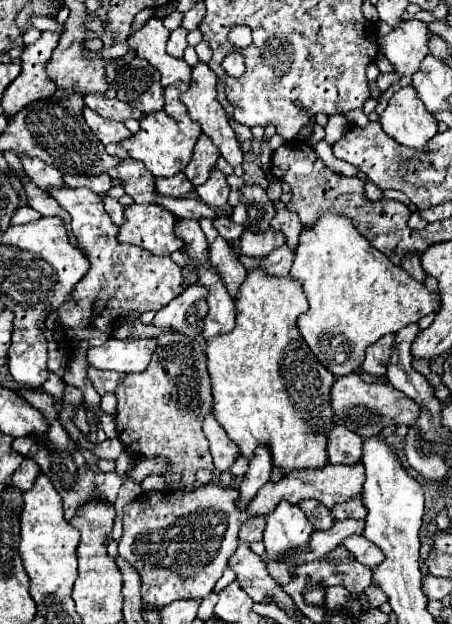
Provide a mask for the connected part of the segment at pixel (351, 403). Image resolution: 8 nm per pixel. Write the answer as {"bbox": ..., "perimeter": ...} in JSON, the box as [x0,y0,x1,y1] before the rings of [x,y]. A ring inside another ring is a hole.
{"bbox":[332,373,422,437],"perimeter":[[[350,373],[344,377],[338,377],[332,385],[332,409],[334,409],[334,421],[338,425],[346,425],[350,431],[358,433],[360,437],[374,435],[382,431],[386,425],[408,425],[412,427],[414,421],[418,421],[422,407],[412,401],[402,391],[394,389],[390,383],[366,383],[360,379],[360,375]]]}

